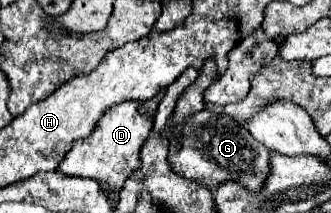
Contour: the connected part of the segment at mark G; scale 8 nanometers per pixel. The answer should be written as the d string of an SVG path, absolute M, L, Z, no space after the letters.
M206 105L202 111L186 117L182 123L176 123L172 127L172 135L168 163L176 175L192 179L210 191L216 191L216 187L226 181L234 181L250 193L262 191L270 173L272 153L262 147L262 143L258 143L242 123L234 121L222 109L216 111L212 105Z

